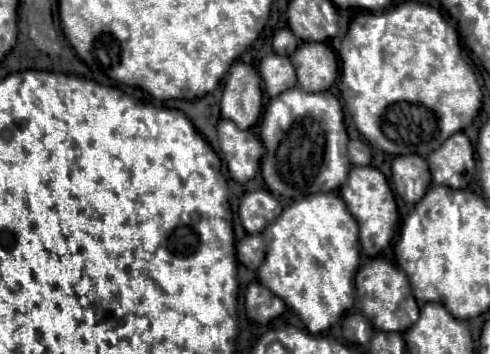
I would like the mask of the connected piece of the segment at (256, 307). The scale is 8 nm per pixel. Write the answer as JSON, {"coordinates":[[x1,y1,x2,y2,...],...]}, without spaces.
{"coordinates":[[250,282,246,290,246,314,258,324,270,324,284,312,284,300,274,296,268,288,262,288,260,282]]}

